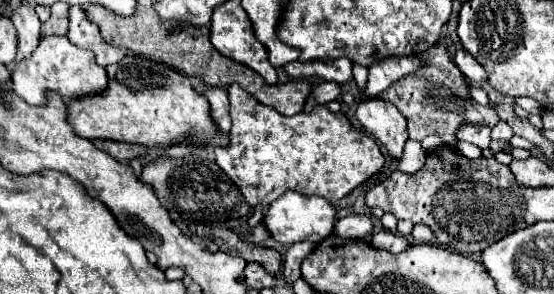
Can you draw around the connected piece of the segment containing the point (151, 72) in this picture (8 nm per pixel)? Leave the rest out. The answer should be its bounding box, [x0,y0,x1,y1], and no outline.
[67,54,227,146]

